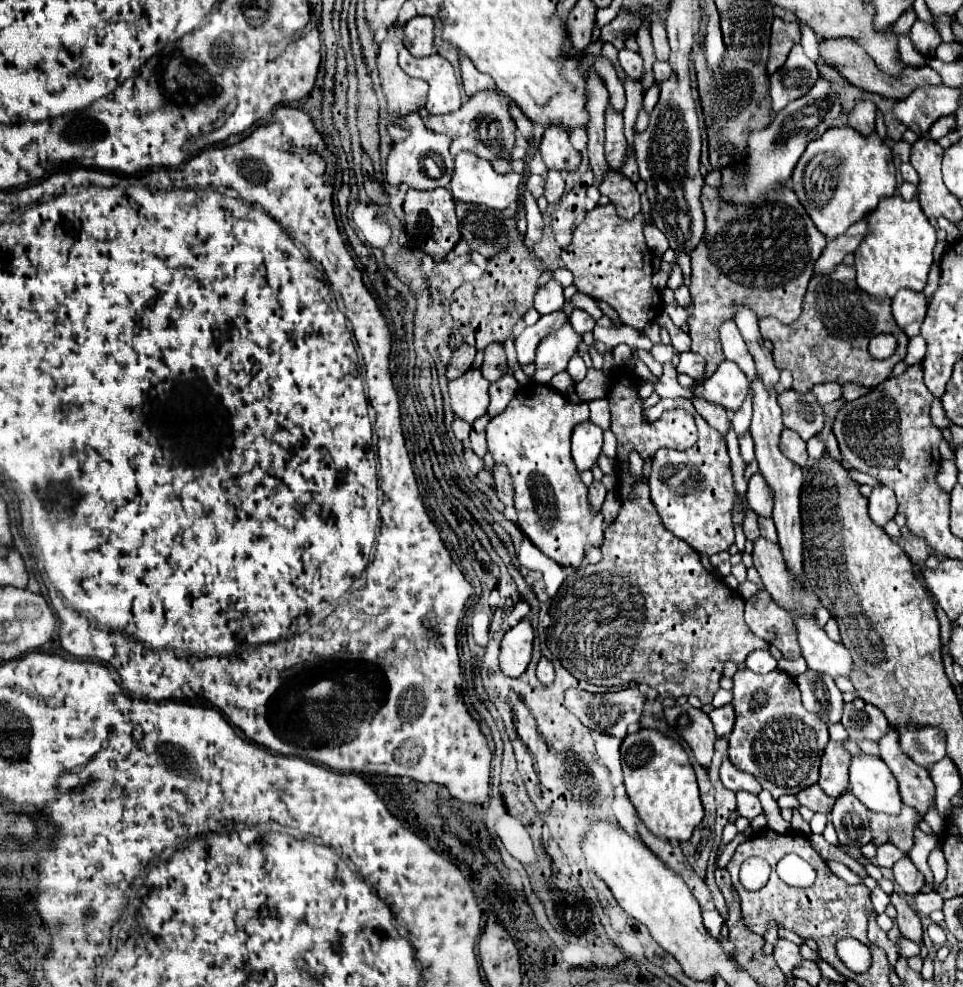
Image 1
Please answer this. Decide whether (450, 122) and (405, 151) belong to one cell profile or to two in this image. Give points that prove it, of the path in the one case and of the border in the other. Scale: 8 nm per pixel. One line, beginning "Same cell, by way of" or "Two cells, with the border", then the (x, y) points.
Two cells, with the border (424, 118), (424, 122), (433, 131), (445, 135), (450, 135), (452, 137), (452, 145), (450, 146), (450, 152), (454, 156)

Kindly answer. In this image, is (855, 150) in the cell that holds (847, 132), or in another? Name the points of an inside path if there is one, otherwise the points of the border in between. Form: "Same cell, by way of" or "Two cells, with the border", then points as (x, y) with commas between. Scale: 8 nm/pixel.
Same cell, by way of (849, 141)

